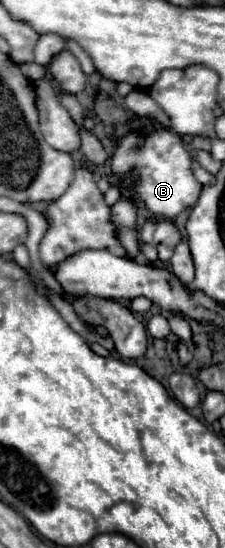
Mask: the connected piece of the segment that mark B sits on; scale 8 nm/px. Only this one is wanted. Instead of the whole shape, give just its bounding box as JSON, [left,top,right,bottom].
[112,129,202,219]

